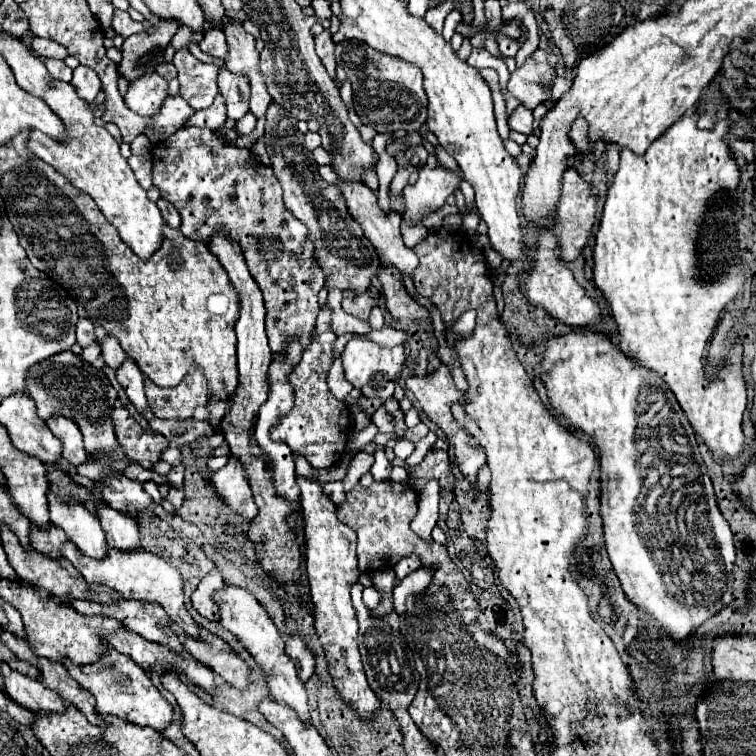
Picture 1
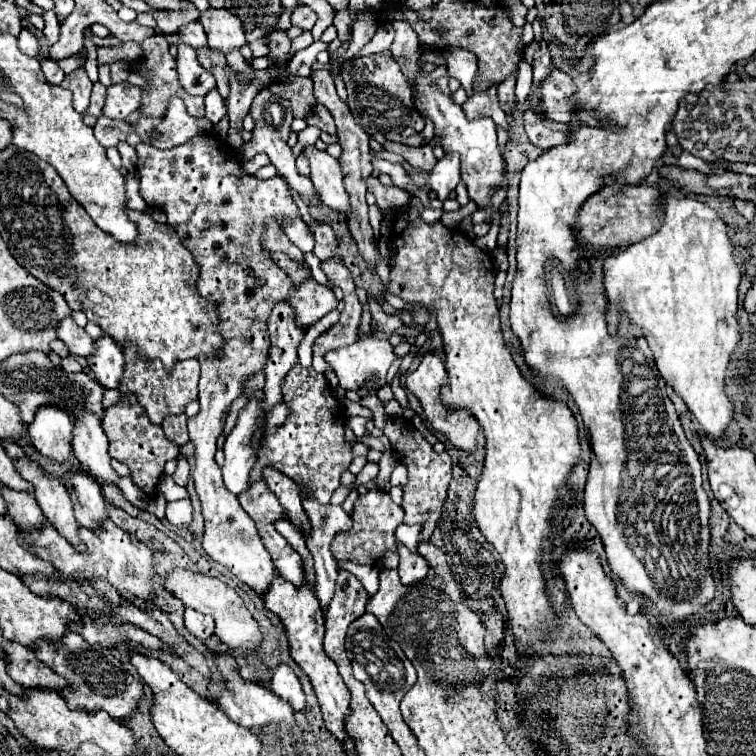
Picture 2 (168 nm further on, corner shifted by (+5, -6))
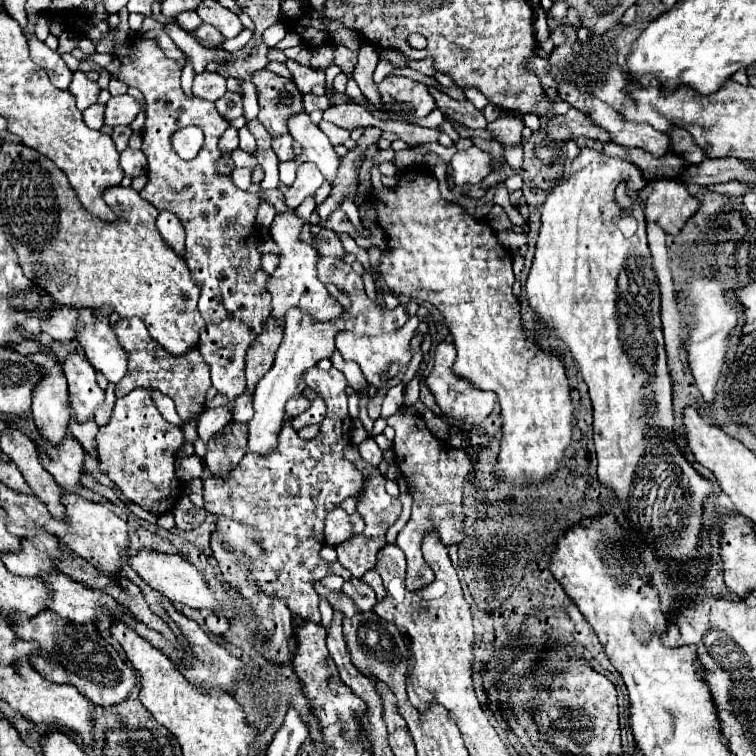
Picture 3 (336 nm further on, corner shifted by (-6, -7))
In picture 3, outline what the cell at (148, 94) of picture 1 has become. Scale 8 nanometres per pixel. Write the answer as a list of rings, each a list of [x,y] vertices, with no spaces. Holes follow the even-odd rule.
[[[119,95],[111,97],[105,105],[105,123],[115,127],[115,125],[131,125],[133,119],[137,117],[141,105],[131,97],[131,95]]]

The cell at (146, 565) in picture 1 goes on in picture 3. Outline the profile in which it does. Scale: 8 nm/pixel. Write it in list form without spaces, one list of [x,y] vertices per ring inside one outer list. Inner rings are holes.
[[[63,493],[61,503],[65,505],[67,519],[53,521],[49,531],[55,533],[77,557],[87,559],[97,569],[109,575],[121,575],[121,561],[125,559],[127,551],[127,525],[115,513],[111,513],[105,505],[97,505],[73,493]]]

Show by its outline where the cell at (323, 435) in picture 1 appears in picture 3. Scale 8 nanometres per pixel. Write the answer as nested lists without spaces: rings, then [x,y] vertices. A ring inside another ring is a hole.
[[[311,367],[303,379],[307,387],[317,391],[317,395],[327,403],[327,417],[323,419],[317,437],[305,441],[297,437],[293,427],[283,427],[275,451],[257,455],[255,465],[253,453],[247,453],[227,479],[213,477],[211,473],[203,475],[203,509],[257,529],[257,539],[265,553],[259,559],[247,559],[247,567],[251,571],[249,579],[255,579],[261,593],[285,599],[293,617],[321,623],[319,597],[311,581],[323,579],[331,573],[341,575],[343,579],[351,577],[341,563],[325,563],[321,559],[319,551],[325,545],[323,521],[329,509],[339,507],[343,499],[355,497],[361,491],[363,477],[351,461],[343,459],[343,449],[351,443],[345,375],[335,367],[329,371]]]

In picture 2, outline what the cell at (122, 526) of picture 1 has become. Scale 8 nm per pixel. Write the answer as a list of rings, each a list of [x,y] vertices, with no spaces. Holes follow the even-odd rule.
[[[84,472],[66,474],[64,484],[74,502],[76,520],[80,522],[80,526],[84,526],[92,532],[98,532],[102,528],[102,524],[110,520],[108,504],[100,492],[100,484],[96,480],[88,480],[88,476],[84,476]]]

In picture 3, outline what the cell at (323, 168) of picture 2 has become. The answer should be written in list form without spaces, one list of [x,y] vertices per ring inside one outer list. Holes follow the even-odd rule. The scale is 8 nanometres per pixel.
[[[305,111],[289,119],[289,135],[303,147],[301,159],[315,163],[325,179],[333,183],[339,167],[339,157],[333,151],[329,137],[309,119]]]

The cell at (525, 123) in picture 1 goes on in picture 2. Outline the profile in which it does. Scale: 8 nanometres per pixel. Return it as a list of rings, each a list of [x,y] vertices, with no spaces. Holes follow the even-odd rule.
[[[534,110],[524,112],[524,130],[526,130],[530,142],[542,150],[564,144],[568,140],[568,132],[570,132],[568,124],[544,120],[544,116],[536,114]]]

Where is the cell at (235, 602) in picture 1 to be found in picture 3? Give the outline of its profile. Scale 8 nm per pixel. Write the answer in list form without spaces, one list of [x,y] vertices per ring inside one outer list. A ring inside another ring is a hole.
[[[141,549],[137,555],[129,557],[129,565],[151,589],[163,593],[173,603],[181,603],[181,605],[187,605],[193,609],[217,607],[217,599],[215,599],[213,591],[209,589],[209,585],[205,583],[203,575],[193,565],[183,561],[179,555],[167,555],[167,553],[157,553],[151,549]]]

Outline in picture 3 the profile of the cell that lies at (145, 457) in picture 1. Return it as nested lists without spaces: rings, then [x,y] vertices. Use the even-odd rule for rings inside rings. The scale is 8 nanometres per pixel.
[[[135,389],[117,399],[111,423],[97,433],[99,469],[129,501],[141,505],[153,515],[161,515],[169,511],[183,493],[183,489],[179,489],[181,481],[175,475],[175,451],[183,441],[181,429],[167,423],[157,411],[151,393],[147,389]]]

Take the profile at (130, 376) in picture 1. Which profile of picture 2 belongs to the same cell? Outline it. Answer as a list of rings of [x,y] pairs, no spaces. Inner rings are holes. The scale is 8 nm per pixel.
[[[102,336],[96,342],[96,352],[90,356],[90,368],[104,388],[118,388],[124,374],[124,354],[120,346],[110,338]]]

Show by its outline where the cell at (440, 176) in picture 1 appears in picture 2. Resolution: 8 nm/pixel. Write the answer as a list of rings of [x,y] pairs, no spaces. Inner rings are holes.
[[[444,156],[438,160],[434,170],[428,176],[430,192],[436,194],[438,200],[446,200],[448,194],[458,186],[460,182],[460,160],[458,156]]]

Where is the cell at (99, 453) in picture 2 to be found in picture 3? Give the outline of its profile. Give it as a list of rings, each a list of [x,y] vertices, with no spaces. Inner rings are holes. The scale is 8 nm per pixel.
[[[69,353],[63,361],[63,373],[69,383],[69,397],[77,419],[87,421],[105,397],[103,389],[99,389],[99,385],[95,383],[95,369],[85,357]]]

